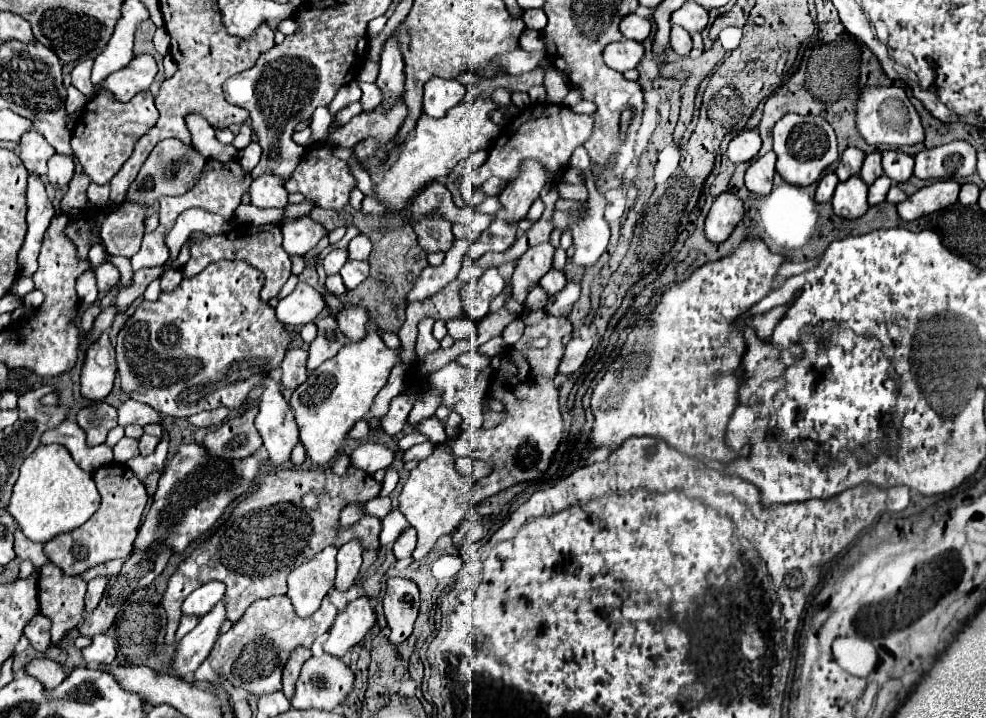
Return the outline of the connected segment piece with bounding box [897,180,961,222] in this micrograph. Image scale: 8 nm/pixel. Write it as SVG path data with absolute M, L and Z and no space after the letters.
M937 180L921 190L917 190L913 196L897 204L897 212L903 220L917 220L921 216L927 216L931 212L943 210L947 206L953 206L959 196L959 184L955 180Z

